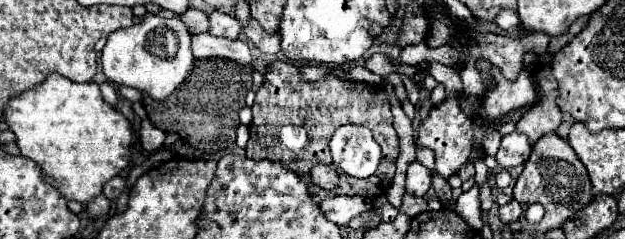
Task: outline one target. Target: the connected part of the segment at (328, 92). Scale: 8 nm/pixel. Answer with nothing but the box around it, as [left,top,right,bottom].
[245,61,399,201]

